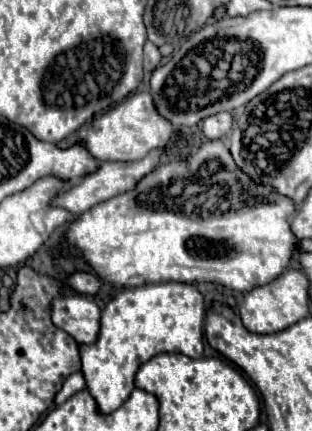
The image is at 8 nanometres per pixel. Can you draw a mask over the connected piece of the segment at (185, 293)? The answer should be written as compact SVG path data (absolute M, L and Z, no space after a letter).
M181 282L145 284L139 288L123 290L113 300L109 300L109 304L101 314L99 340L91 346L79 346L87 388L97 400L99 410L105 414L117 410L133 392L135 374L139 366L151 360L155 354L183 352L189 358L201 358L203 356L203 322L205 322L205 298L193 284L181 284Z

